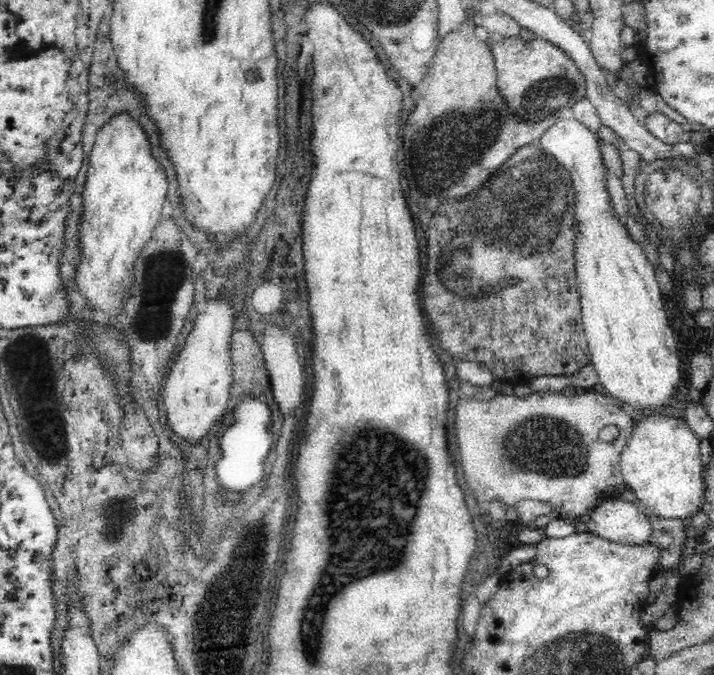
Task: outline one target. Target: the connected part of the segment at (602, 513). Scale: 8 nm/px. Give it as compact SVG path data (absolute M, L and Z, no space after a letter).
M624 500L597 504L585 519L588 532L628 547L644 547L652 542L652 525L645 508Z

